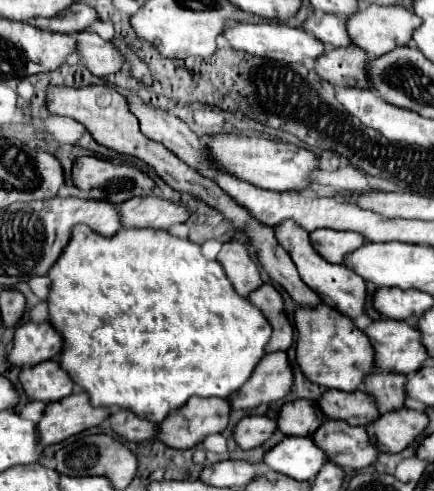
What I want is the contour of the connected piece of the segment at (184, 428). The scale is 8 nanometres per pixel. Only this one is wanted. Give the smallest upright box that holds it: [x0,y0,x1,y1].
[158,397,230,449]

